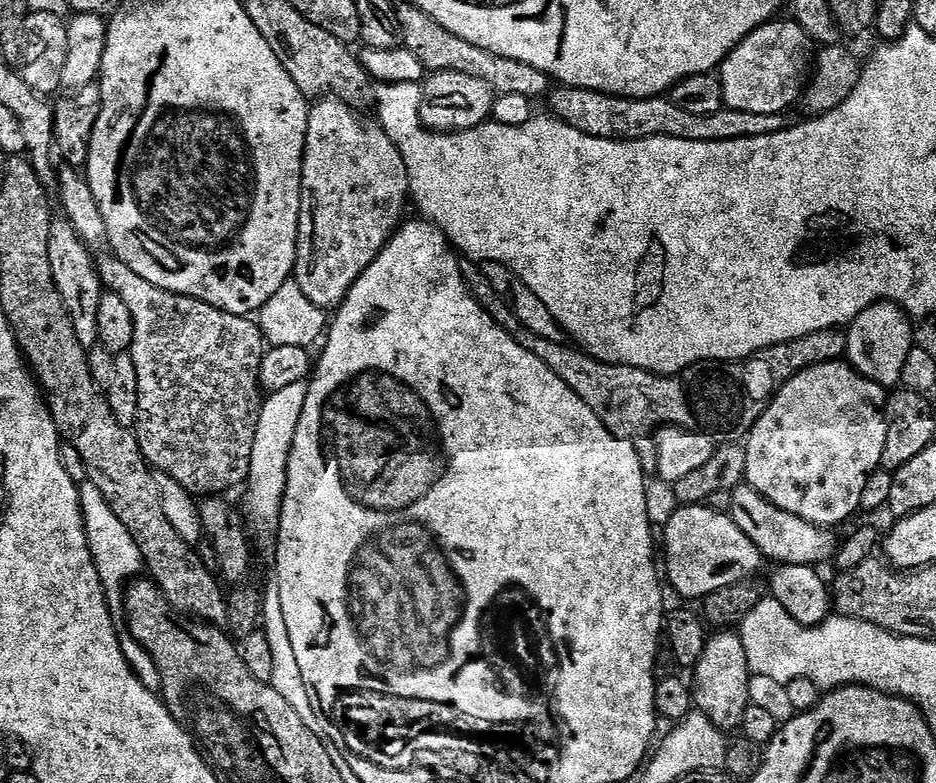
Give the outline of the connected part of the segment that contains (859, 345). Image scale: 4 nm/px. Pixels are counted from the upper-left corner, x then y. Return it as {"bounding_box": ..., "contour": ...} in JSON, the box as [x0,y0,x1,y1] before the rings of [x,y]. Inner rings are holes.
{"bounding_box":[847,302,914,389],"contour":[[[887,302],[872,304],[847,325],[847,363],[851,364],[861,376],[872,380],[881,388],[895,389],[902,378],[902,366],[906,366],[906,358],[914,347],[912,327],[914,327],[913,321],[909,319],[903,308]]]}

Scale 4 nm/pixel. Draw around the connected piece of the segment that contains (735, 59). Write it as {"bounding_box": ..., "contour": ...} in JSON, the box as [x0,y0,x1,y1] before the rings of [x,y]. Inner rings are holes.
{"bounding_box":[718,18,814,116],"contour":[[[781,18],[773,19],[771,22],[763,24],[761,28],[756,28],[753,32],[749,34],[746,39],[741,42],[737,48],[734,49],[727,58],[724,59],[723,64],[720,65],[718,69],[718,79],[720,82],[720,92],[724,95],[723,107],[725,109],[731,110],[733,112],[749,112],[750,114],[766,114],[767,116],[778,116],[787,113],[787,108],[795,102],[796,99],[801,99],[802,93],[805,91],[806,85],[810,80],[810,69],[814,64],[814,45],[808,36],[802,31],[796,24],[796,21],[791,18],[785,18],[785,20],[780,20]]]}

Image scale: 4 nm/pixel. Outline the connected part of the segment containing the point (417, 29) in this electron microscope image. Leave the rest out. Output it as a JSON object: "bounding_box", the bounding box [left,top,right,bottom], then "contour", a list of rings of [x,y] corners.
{"bounding_box":[396,2,550,102],"contour":[[[410,2],[396,4],[396,17],[400,27],[400,39],[403,47],[418,58],[418,62],[429,73],[433,72],[457,72],[469,75],[492,87],[493,93],[505,96],[506,94],[522,94],[522,98],[536,102],[538,98],[547,97],[550,91],[550,81],[540,70],[528,68],[524,62],[504,60],[501,56],[494,56],[489,52],[468,44],[458,34],[450,34],[446,26],[434,22],[430,14],[426,14],[418,6]]]}

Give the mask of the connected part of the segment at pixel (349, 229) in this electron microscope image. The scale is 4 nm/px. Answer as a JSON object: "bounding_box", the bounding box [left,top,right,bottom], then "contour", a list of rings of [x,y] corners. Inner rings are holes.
{"bounding_box":[294,98,410,310],"contour":[[[335,98],[317,99],[311,105],[308,113],[308,129],[306,130],[306,142],[304,143],[304,165],[302,166],[302,190],[300,191],[302,201],[300,233],[296,243],[296,271],[294,279],[296,285],[302,290],[302,294],[306,294],[306,298],[310,298],[310,302],[314,302],[314,306],[325,310],[335,310],[344,303],[344,299],[346,299],[349,290],[354,286],[354,282],[358,282],[358,278],[368,269],[370,262],[374,262],[374,258],[378,258],[380,251],[387,246],[389,240],[392,239],[394,233],[399,229],[402,223],[400,215],[403,214],[404,207],[409,207],[410,204],[408,171],[398,146],[394,146],[394,142],[390,142],[390,138],[380,128],[379,123],[363,124],[356,116],[359,115],[353,109]]]}

